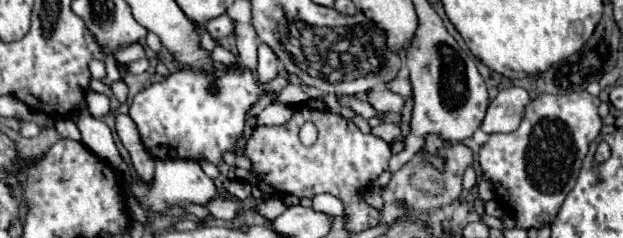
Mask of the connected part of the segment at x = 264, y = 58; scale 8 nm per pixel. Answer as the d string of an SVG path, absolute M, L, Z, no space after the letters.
M260 42L260 46L258 46L258 70L256 70L258 82L268 84L272 78L276 78L278 68L280 68L280 62L274 56L274 52L266 44Z

